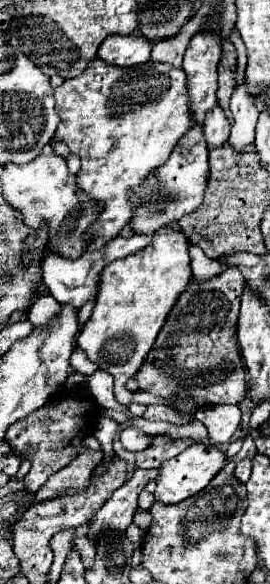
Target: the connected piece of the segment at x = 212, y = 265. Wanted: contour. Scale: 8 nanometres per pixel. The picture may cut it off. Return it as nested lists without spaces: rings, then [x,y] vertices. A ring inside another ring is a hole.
[[[189,242],[189,254],[191,254],[191,268],[193,268],[193,276],[197,278],[211,278],[215,274],[219,274],[223,270],[223,264],[211,260],[205,256],[205,252],[201,252],[201,248],[197,248],[195,244]]]

